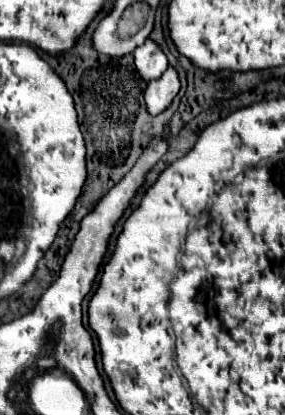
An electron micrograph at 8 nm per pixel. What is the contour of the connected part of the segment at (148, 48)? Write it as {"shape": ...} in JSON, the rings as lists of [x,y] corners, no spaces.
{"shape":[[[153,40],[135,50],[135,70],[143,82],[157,80],[167,70],[167,58]]]}

